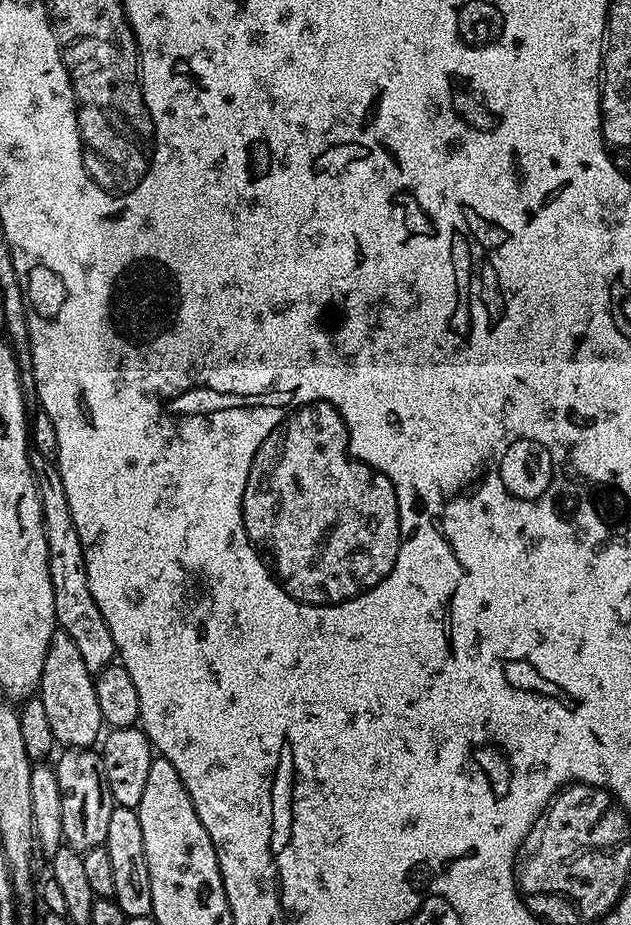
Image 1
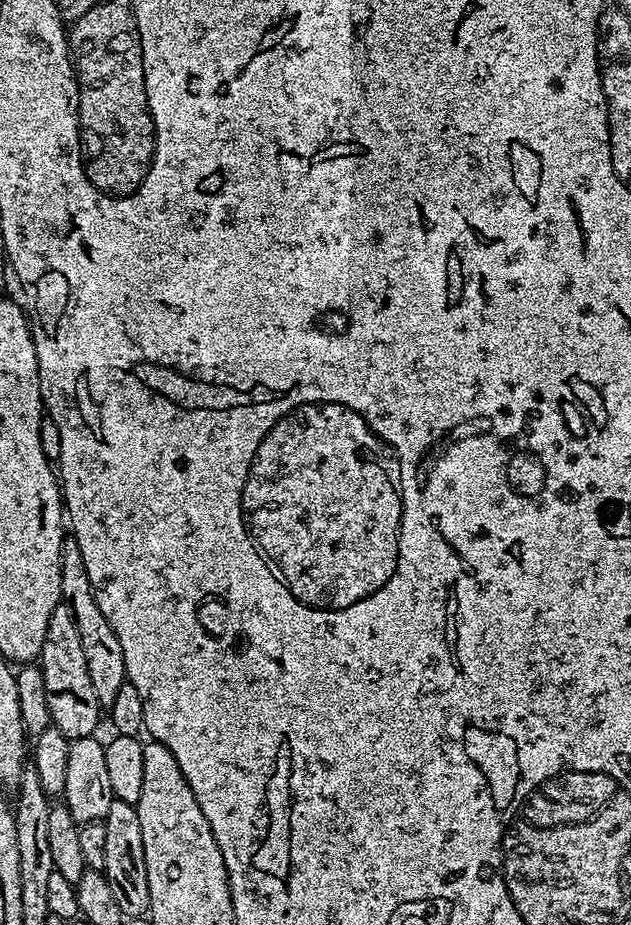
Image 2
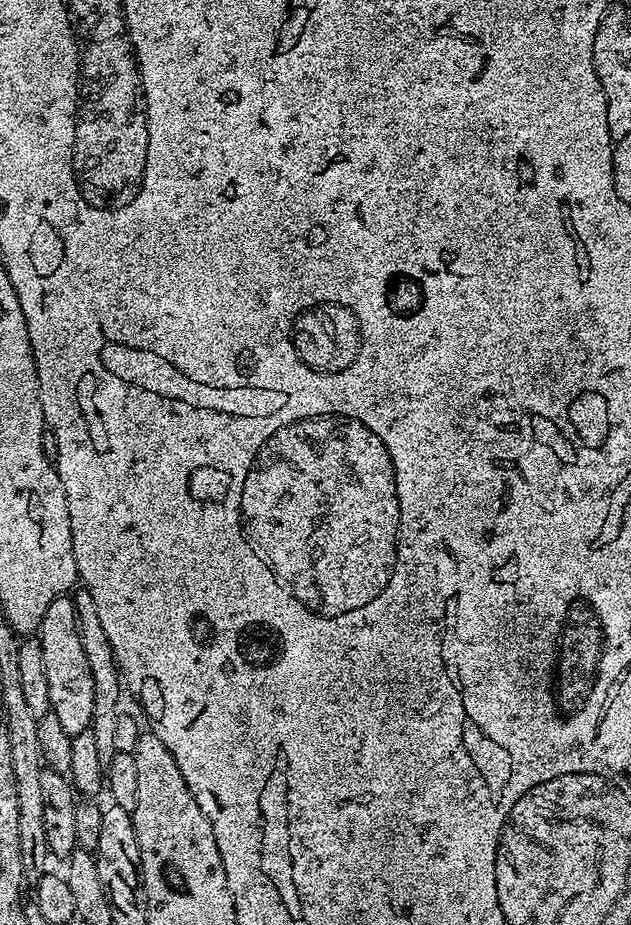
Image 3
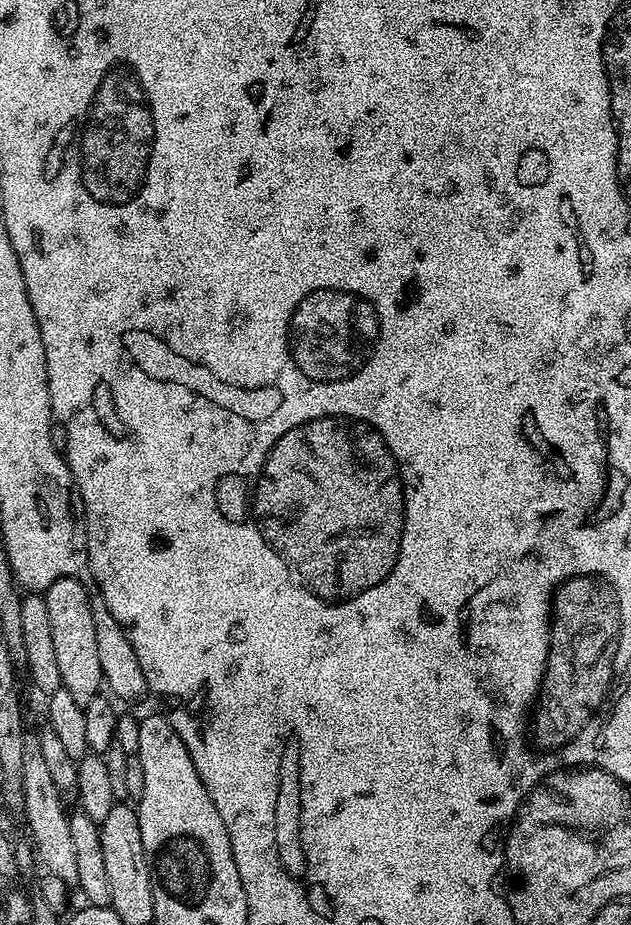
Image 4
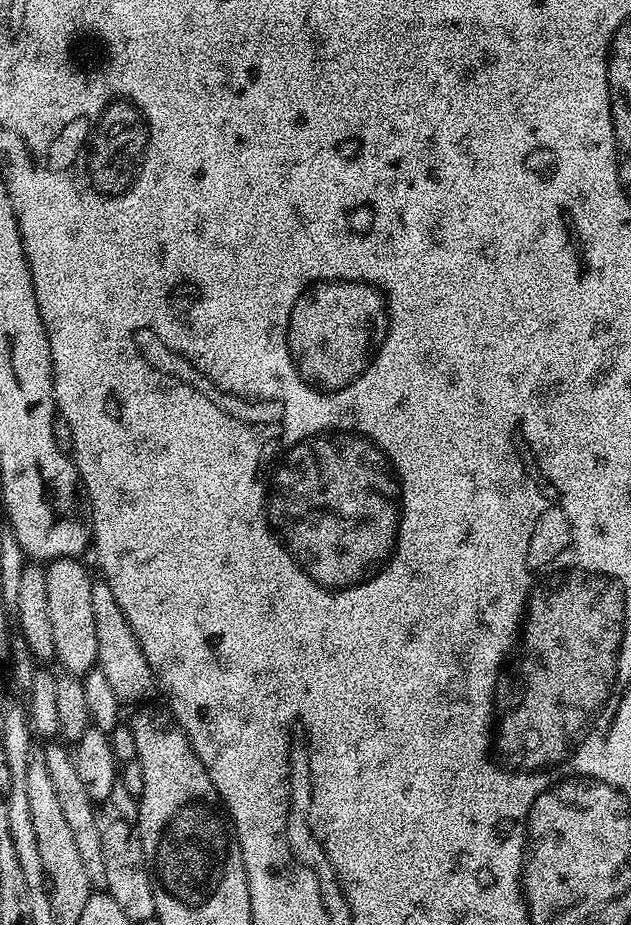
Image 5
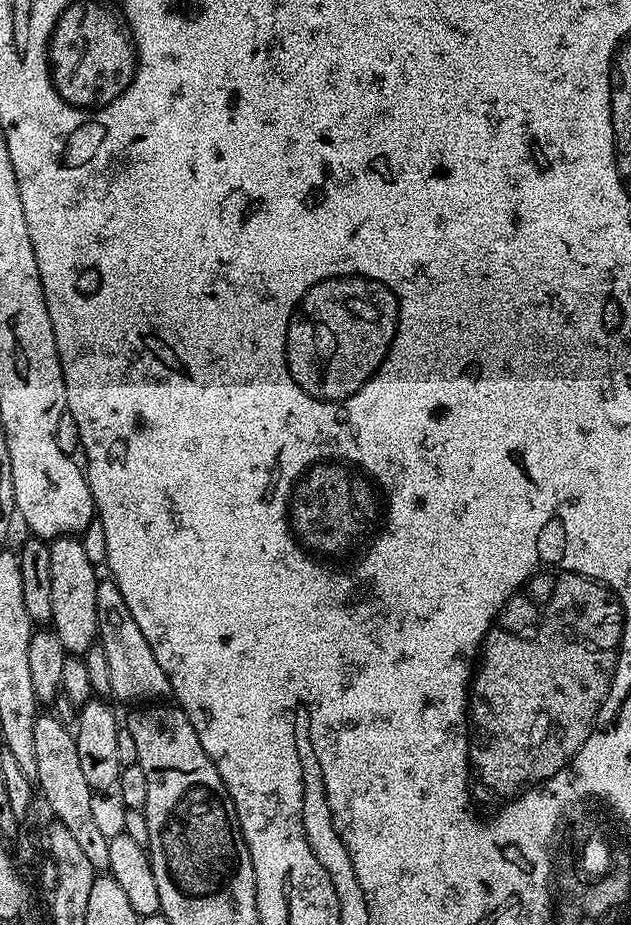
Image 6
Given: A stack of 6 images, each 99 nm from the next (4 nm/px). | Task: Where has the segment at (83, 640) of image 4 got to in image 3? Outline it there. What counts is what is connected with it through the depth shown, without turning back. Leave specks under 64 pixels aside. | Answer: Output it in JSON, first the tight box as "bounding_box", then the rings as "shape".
{"bounding_box":[38,594,94,737],"shape":[[[65,594],[63,596],[56,596],[54,602],[50,602],[50,606],[46,606],[46,614],[42,618],[40,627],[38,629],[38,639],[42,646],[42,654],[46,658],[46,678],[50,682],[50,702],[52,703],[52,711],[60,722],[62,722],[62,728],[66,730],[72,737],[76,736],[79,732],[87,732],[92,727],[92,715],[94,714],[94,674],[90,672],[90,662],[86,658],[86,650],[82,644],[82,638],[80,637],[80,618],[76,613],[76,601],[71,595]]]}

